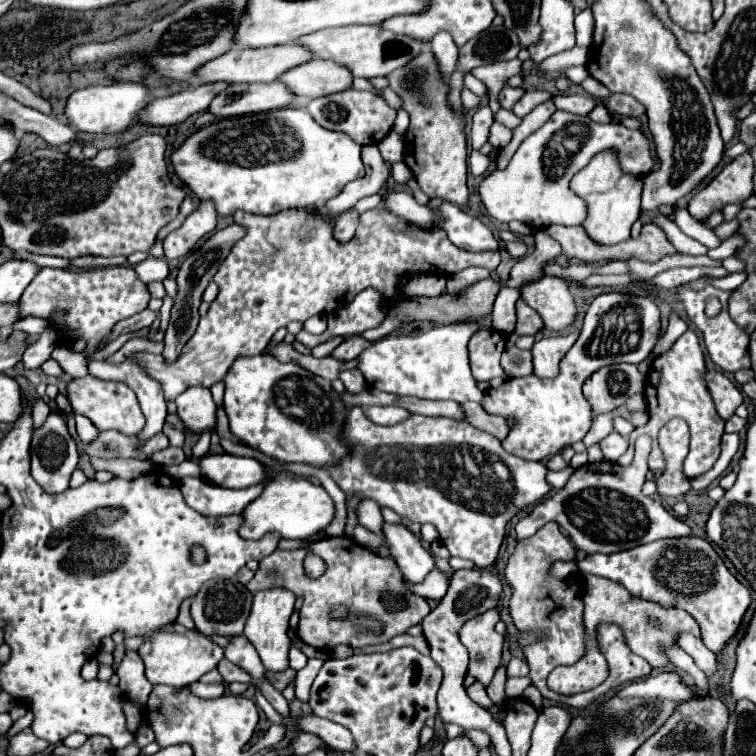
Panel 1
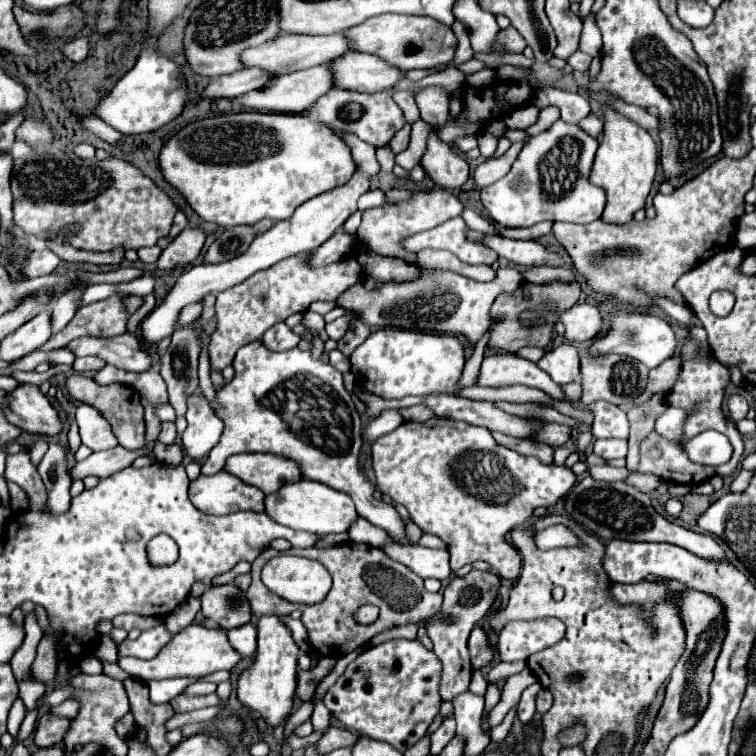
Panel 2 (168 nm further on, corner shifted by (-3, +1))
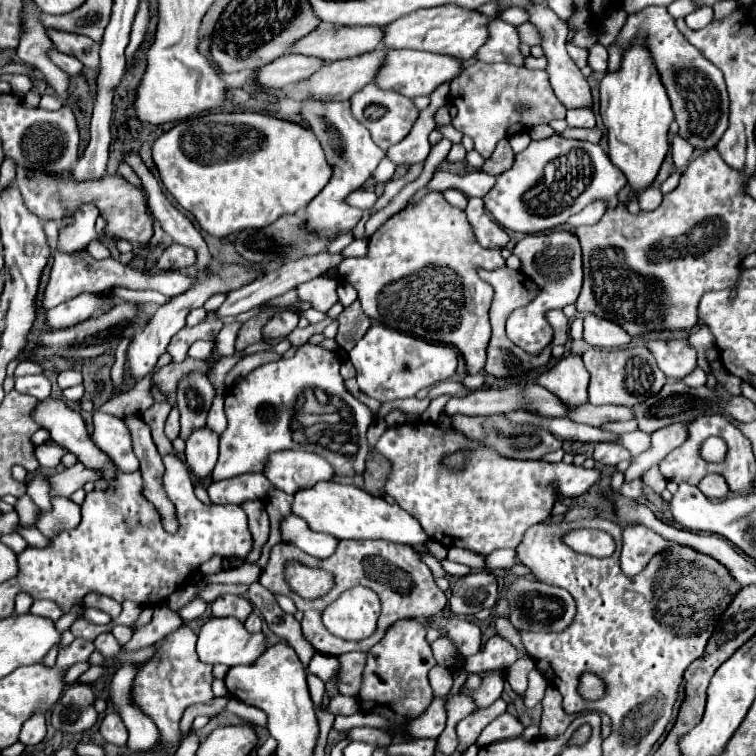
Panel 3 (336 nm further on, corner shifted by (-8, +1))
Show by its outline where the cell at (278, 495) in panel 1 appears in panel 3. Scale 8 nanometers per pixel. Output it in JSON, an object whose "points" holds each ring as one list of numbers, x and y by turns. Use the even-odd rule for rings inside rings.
{"points":[[320,481,314,487,300,489,294,495,292,513,308,523,312,531,328,533,338,539,386,539,404,545,420,545,428,541,426,533,408,515,398,503,388,503,382,497,374,497,354,485,336,483,336,481]]}

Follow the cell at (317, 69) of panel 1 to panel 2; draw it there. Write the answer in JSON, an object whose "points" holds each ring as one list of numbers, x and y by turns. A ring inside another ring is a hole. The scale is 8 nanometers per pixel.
{"points":[[349,51,333,65,329,65,335,77,335,85,353,91,377,93,377,91,391,91,403,77,405,71,385,63,377,55]]}

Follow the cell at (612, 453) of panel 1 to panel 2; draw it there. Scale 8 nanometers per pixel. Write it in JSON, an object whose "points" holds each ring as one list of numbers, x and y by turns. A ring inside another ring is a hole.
{"points":[[597,439,593,443,593,453,603,459,621,459,627,455,625,439]]}

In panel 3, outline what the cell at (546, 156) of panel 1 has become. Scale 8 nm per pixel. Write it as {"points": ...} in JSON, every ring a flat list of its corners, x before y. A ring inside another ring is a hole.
{"points":[[554,133,548,139,532,141,516,155,512,169,502,173,496,187,484,195,484,205,502,227,520,233,540,233,562,225,592,201,604,201,608,209,618,207,618,193,624,185,626,177,610,163,600,145]]}

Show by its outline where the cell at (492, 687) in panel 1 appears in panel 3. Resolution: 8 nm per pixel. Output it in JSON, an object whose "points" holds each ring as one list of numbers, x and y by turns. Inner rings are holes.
{"points":[[502,713,500,717,496,717,478,737,476,745,484,747,484,745,490,745,494,741,502,741,502,739,508,739,508,737,518,737,520,733,524,731,524,725,512,717,510,713]]}

